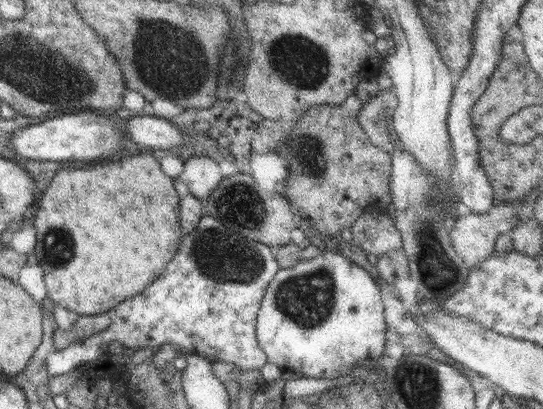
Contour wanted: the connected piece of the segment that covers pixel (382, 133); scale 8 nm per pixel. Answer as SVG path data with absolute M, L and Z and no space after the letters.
M392 86L386 90L378 91L358 111L357 121L367 139L376 148L392 154L397 144L388 139L391 117L386 116L386 108L393 105L394 92Z

